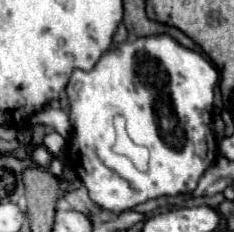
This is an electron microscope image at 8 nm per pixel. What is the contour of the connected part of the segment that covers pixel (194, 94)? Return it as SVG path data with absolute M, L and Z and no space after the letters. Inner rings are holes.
M147 35L135 37L119 45L111 45L91 71L75 69L65 87L69 99L69 123L73 133L69 137L69 155L71 163L89 189L89 197L95 205L119 215L145 203L149 199L191 193L197 187L199 177L217 157L217 141L211 131L211 111L213 111L213 93L217 85L217 69L197 51L191 51L177 43L169 35ZM131 111L131 139L137 145L149 149L149 169L139 171L127 157L113 151L115 115Z

